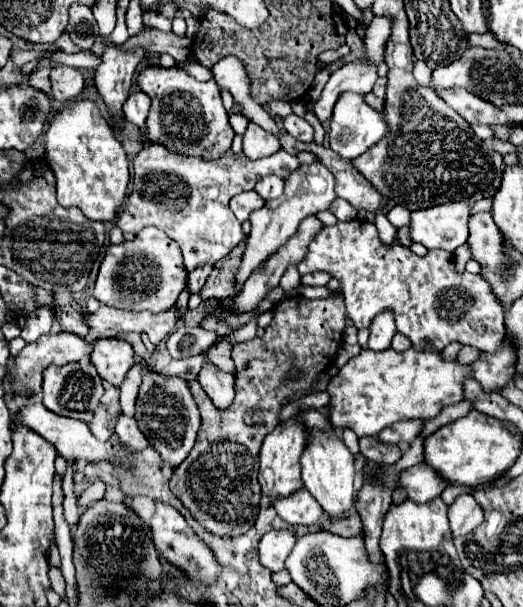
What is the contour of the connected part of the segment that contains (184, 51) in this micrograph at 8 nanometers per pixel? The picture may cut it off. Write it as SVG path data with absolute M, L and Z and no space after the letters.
M148 28L129 38L121 48L123 51L132 51L137 47L142 47L146 51L167 53L173 57L179 68L183 68L191 53L192 42L193 40L189 40L187 37L182 38L175 34L164 33L156 28Z

